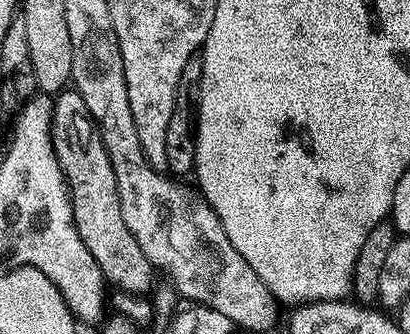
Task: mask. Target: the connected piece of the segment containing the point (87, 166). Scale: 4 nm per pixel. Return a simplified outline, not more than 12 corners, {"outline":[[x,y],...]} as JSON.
{"outline":[[74,88],[51,139],[77,232],[112,287],[157,271],[125,224],[99,127]]}

